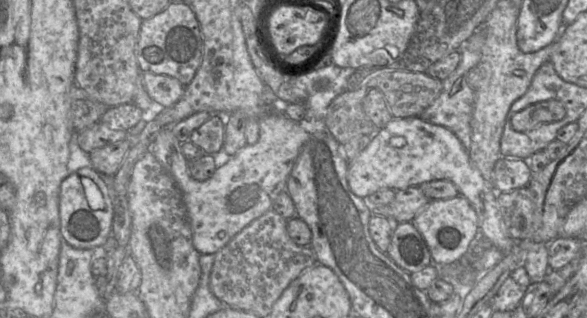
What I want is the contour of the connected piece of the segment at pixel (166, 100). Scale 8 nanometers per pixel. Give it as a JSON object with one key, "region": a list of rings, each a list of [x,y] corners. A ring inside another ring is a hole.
{"region":[[[142,72],[141,77],[146,92],[157,107],[170,107],[184,94],[186,86],[174,77],[151,72]]]}

